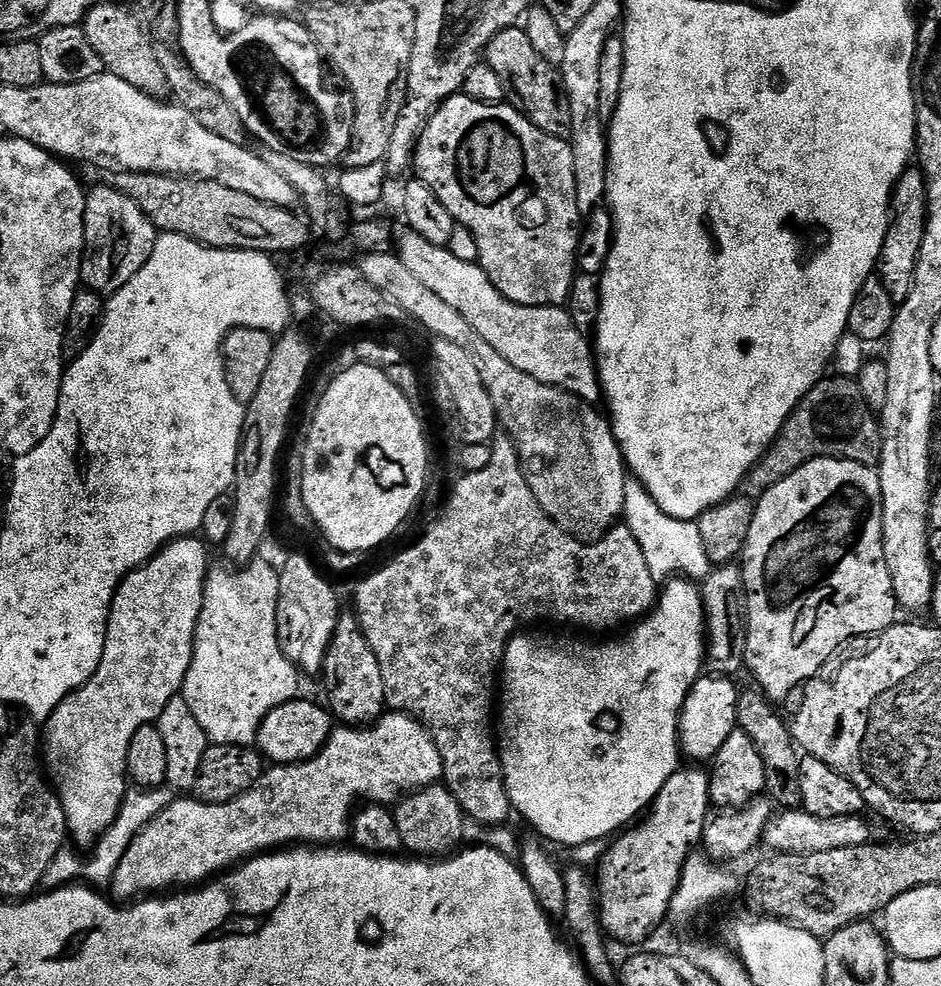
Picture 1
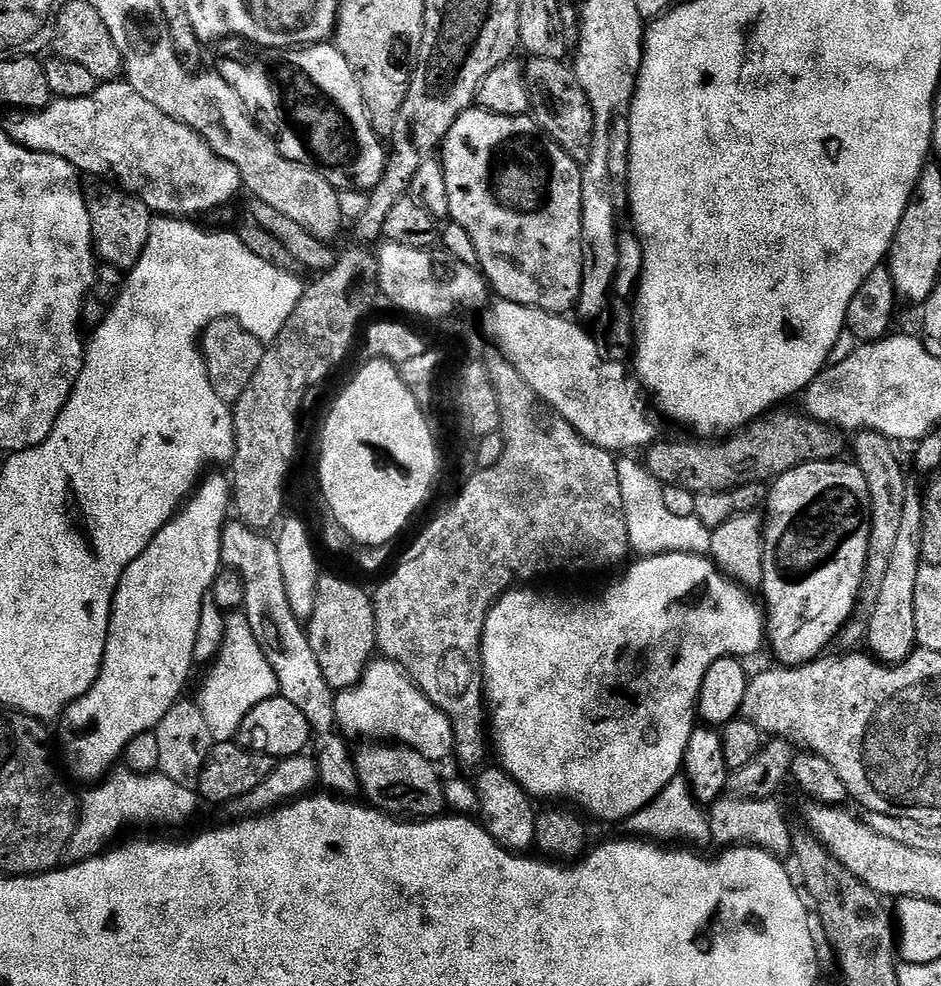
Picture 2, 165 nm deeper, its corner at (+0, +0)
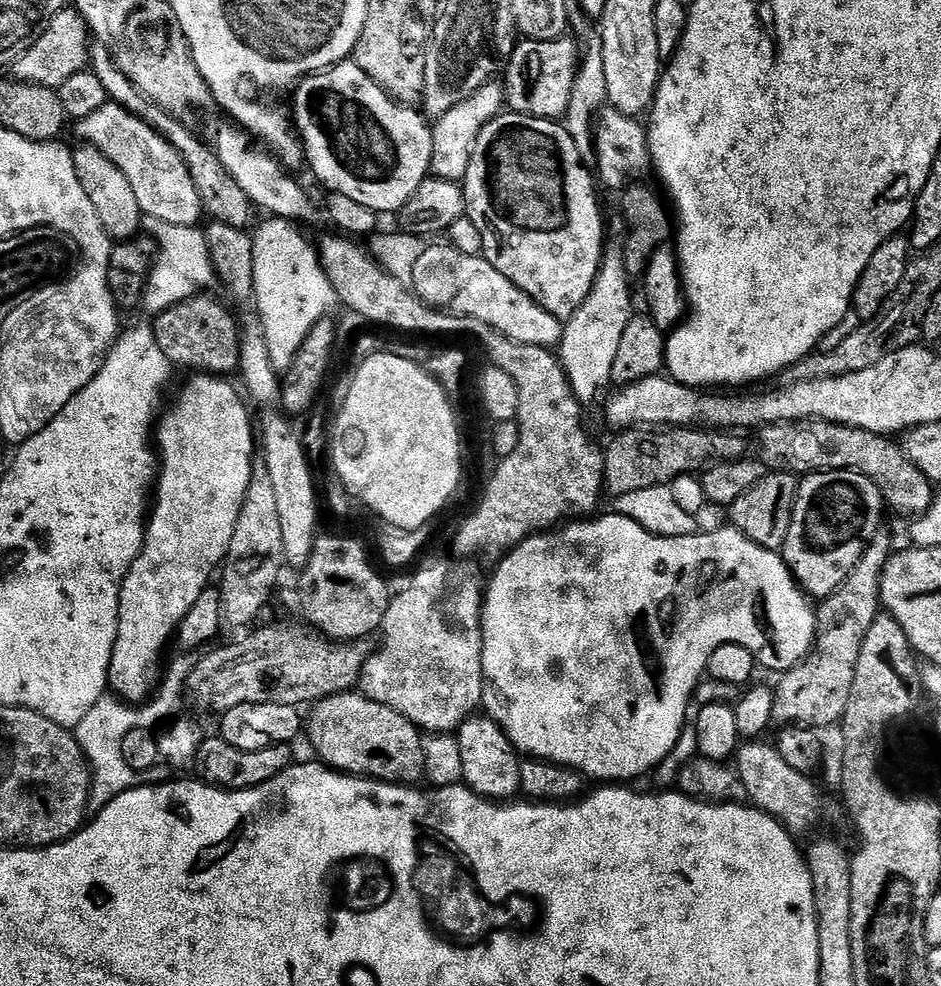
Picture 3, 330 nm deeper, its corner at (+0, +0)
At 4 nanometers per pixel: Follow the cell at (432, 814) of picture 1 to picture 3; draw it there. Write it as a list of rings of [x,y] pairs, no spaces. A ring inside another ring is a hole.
[[[353,690],[334,694],[311,705],[306,716],[306,740],[312,743],[319,763],[350,776],[382,780],[386,784],[416,786],[424,780],[424,736],[419,728],[402,718],[398,710],[382,706]]]

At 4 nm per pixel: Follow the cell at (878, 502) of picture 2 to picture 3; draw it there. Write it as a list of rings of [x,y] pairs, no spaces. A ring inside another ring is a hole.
[[[881,530],[874,534],[874,538],[868,544],[864,545],[864,553],[858,562],[858,566],[854,566],[854,570],[850,570],[850,574],[846,574],[846,578],[829,594],[823,597],[822,603],[816,608],[816,642],[812,645],[812,652],[806,660],[801,660],[798,666],[794,666],[790,671],[783,673],[779,677],[780,680],[774,684],[772,697],[774,698],[774,710],[772,711],[772,722],[776,726],[787,726],[789,724],[801,724],[804,728],[814,728],[817,730],[825,730],[831,724],[839,725],[844,719],[844,711],[846,710],[846,702],[850,702],[850,686],[854,686],[854,670],[858,666],[858,654],[862,654],[862,642],[869,632],[870,626],[874,626],[874,618],[881,615],[882,605],[880,603],[880,579],[882,578],[882,570],[886,566],[886,562],[891,558],[894,551],[892,540],[886,534],[887,531]]]

